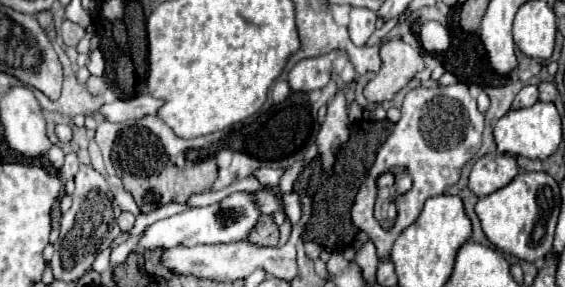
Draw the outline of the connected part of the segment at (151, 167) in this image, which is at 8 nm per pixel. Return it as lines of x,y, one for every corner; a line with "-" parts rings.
139,124
127,126
117,134
111,150
111,160
117,170
117,176
123,180
125,190
131,192
141,212
151,212
155,206
175,202
175,200
187,202
191,194
209,190
217,178
217,164
213,162
213,158
197,162
191,168
179,168
171,164
157,136
153,136
153,132
149,132
145,126
139,126

